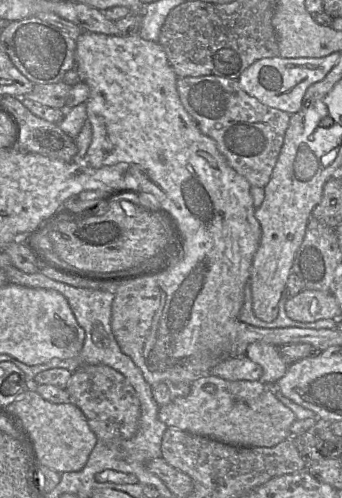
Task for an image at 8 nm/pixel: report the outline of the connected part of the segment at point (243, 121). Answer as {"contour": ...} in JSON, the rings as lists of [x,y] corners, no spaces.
{"contour":[[[215,75],[181,77],[177,79],[177,91],[186,111],[196,121],[200,131],[216,142],[228,164],[245,177],[251,186],[264,189],[271,179],[278,160],[291,114],[266,106],[255,97],[248,95],[237,79],[226,79]]]}

